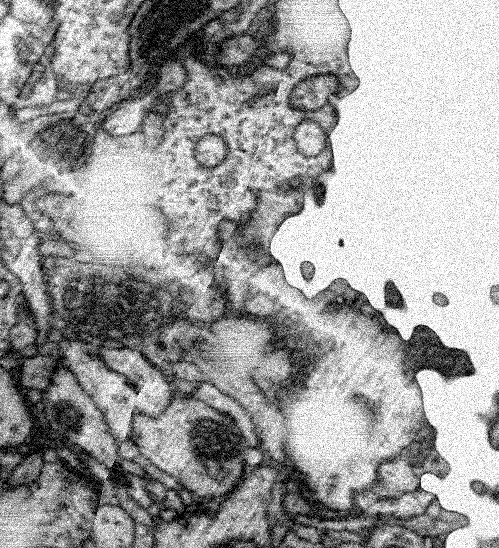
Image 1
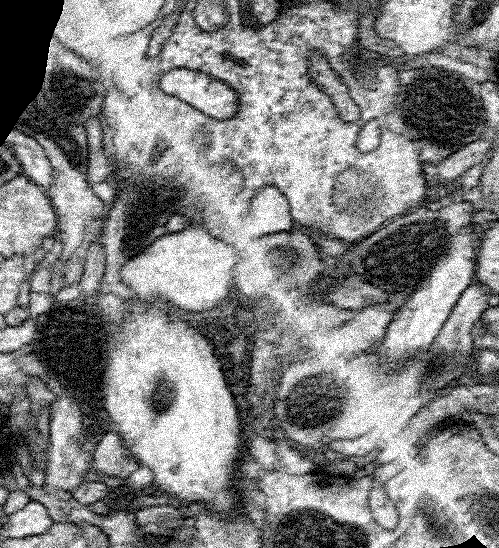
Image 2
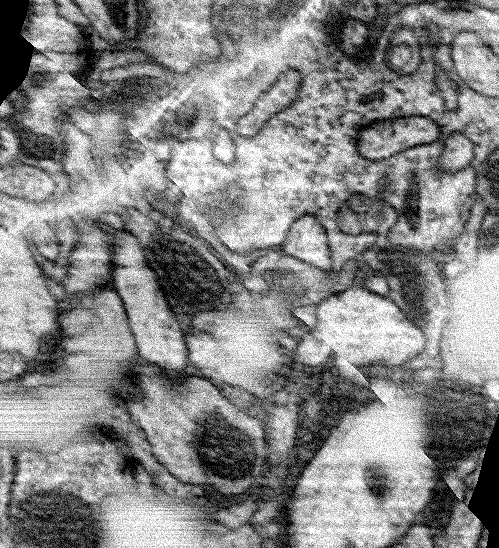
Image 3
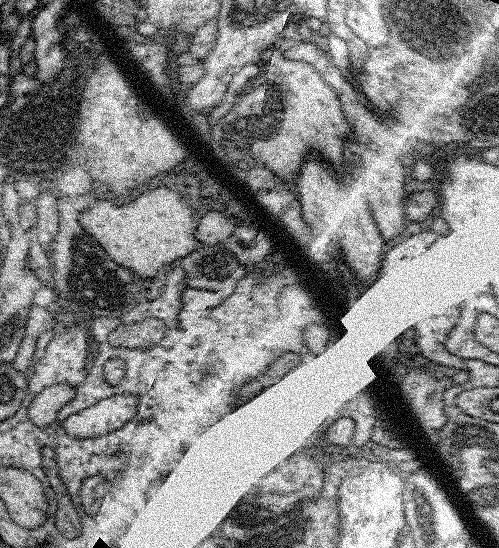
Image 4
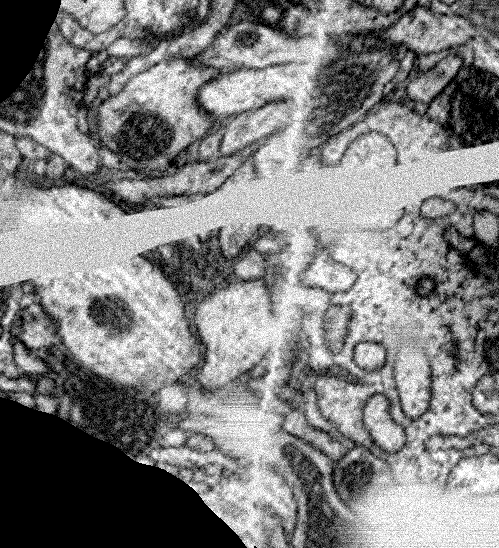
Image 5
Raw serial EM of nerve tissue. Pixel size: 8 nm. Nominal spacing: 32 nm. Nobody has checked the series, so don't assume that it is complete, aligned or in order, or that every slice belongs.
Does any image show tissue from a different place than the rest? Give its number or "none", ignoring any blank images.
none

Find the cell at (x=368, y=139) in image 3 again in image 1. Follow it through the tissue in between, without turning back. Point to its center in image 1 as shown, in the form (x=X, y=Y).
(x=313, y=95)

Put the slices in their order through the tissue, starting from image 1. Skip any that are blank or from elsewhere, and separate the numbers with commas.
1, 5, 4, 2, 3

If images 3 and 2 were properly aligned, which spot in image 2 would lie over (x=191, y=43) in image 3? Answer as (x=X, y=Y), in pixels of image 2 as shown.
(x=404, y=25)

